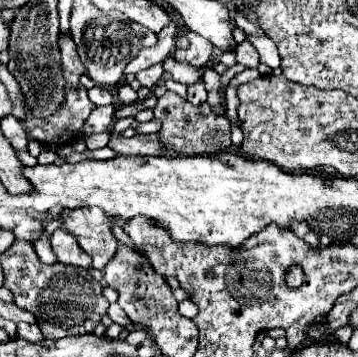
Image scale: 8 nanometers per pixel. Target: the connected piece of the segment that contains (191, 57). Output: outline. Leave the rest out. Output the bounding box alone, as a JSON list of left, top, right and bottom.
[174,31,212,69]

